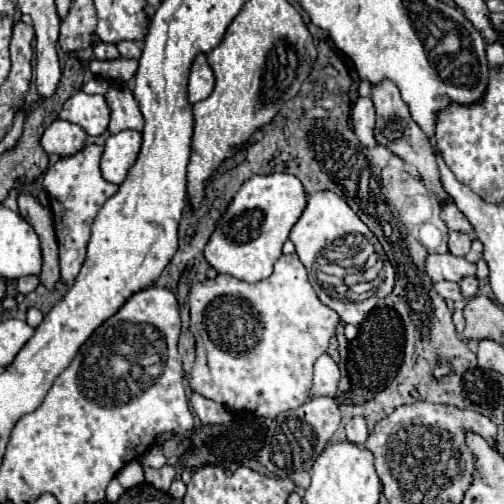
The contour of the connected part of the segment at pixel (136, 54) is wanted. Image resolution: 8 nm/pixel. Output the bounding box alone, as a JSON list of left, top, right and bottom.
[116,40,142,58]

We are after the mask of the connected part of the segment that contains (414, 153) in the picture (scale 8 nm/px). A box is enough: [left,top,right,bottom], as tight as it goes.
[372,80,448,200]

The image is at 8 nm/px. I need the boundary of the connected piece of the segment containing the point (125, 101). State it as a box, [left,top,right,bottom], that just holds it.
[106,82,144,134]

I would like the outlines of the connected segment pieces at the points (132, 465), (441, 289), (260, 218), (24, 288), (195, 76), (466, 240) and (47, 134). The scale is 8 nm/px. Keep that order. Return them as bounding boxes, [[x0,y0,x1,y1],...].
[[116,460,144,490],[434,282,462,300],[204,174,306,282],[18,276,40,294],[188,54,214,104],[448,232,472,256],[42,120,86,156]]

